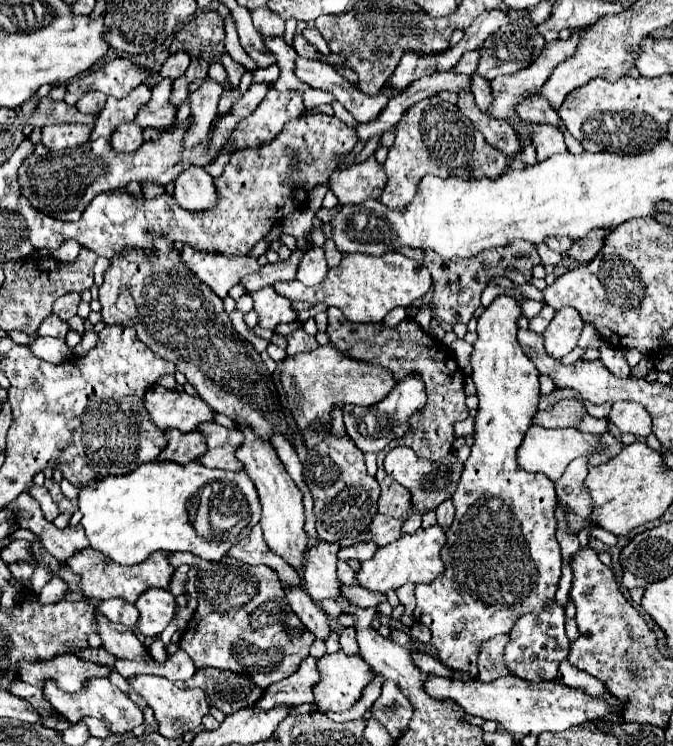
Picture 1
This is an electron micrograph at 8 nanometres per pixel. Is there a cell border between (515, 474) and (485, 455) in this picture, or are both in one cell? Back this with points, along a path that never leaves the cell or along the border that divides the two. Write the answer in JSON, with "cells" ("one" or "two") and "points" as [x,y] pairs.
{"cells":"one","points":[[508,474],[497,481]]}

